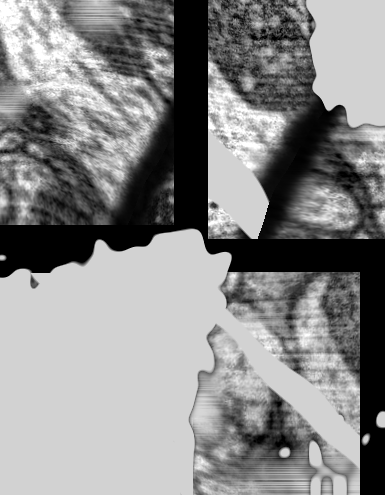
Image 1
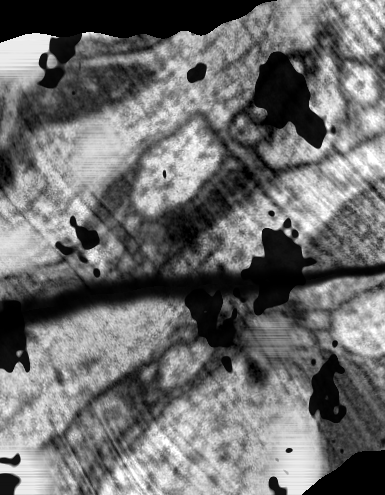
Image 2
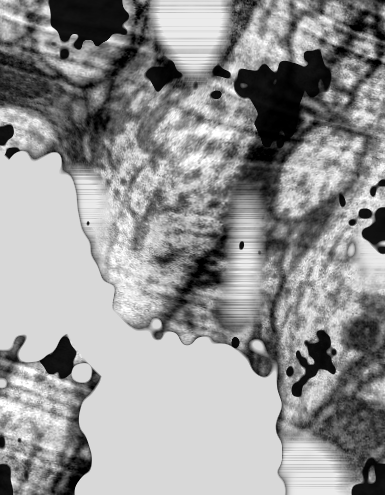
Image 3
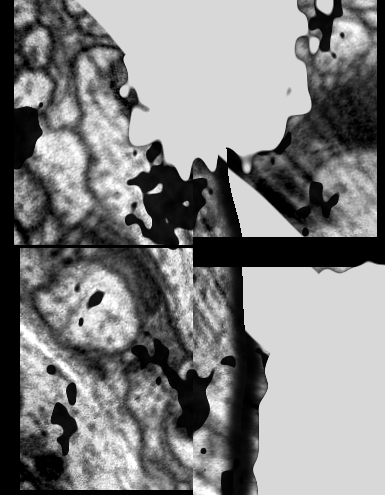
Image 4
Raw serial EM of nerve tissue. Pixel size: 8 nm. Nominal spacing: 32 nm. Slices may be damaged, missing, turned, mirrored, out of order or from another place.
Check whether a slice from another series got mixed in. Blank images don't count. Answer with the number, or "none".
none

